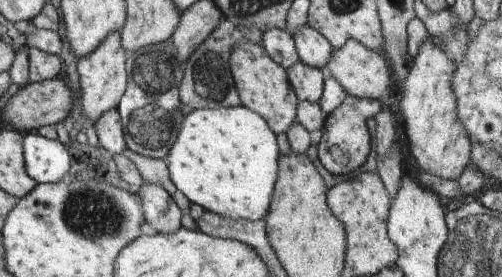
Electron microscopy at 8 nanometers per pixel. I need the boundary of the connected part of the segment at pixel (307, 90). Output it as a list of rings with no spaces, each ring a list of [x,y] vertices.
[[[296,61],[287,69],[287,73],[299,101],[315,103],[321,99],[326,76],[324,71]]]

